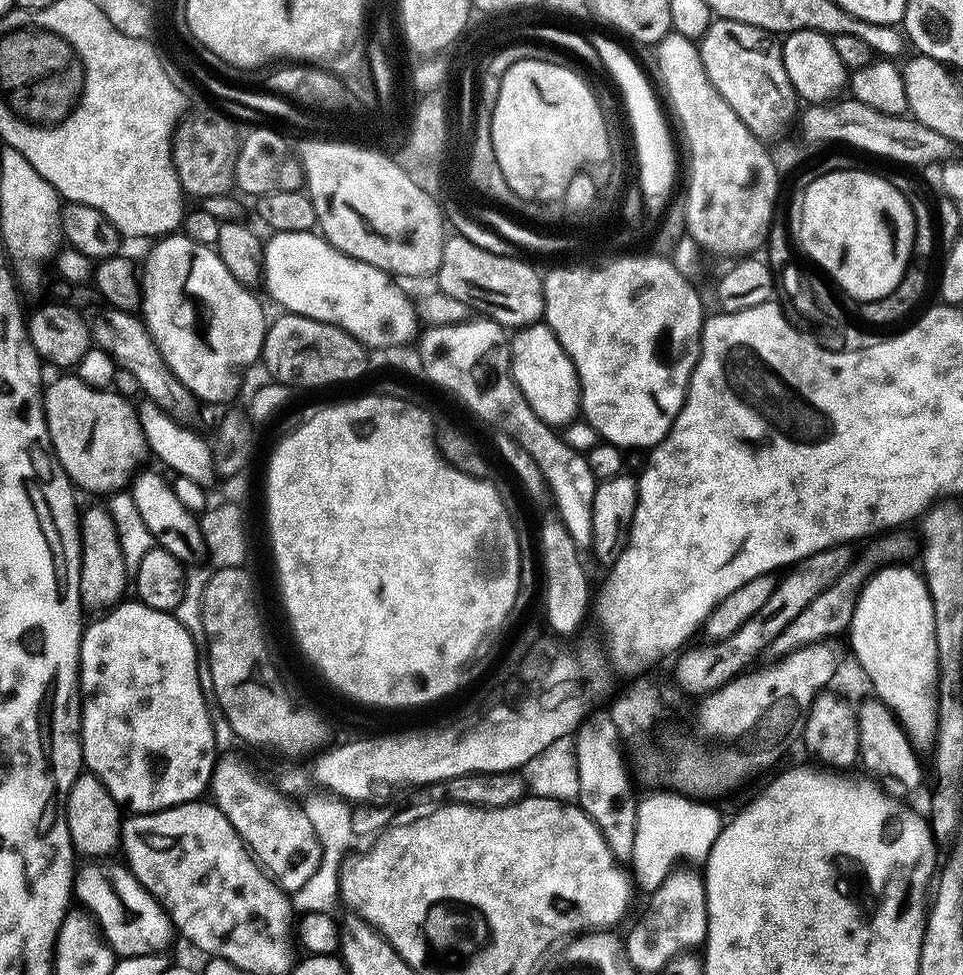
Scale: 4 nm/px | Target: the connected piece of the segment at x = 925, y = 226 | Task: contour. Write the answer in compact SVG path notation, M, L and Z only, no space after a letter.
M900 172L887 173L886 178L893 184L899 192L904 193L908 200L910 210L914 214L914 222L916 223L916 243L912 246L912 259L904 277L898 282L898 286L894 286L894 290L890 290L890 294L886 294L877 300L866 300L859 305L859 319L865 325L875 326L877 329L884 328L887 324L896 324L899 320L907 321L912 311L920 304L920 299L924 296L924 291L928 288L928 259L932 256L932 247L938 244L938 232L934 227L934 208L928 205L928 200L912 185L912 180L908 176L903 176Z

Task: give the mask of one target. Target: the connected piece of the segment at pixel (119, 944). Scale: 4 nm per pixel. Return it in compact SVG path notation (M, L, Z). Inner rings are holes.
M88 862L84 869L79 869L74 880L74 896L87 908L97 924L100 926L104 939L108 941L109 948L116 953L117 957L126 956L151 956L165 951L164 947L171 942L174 937L174 929L168 913L163 906L153 898L147 890L136 880L135 876L128 871L123 863L108 864L112 862Z

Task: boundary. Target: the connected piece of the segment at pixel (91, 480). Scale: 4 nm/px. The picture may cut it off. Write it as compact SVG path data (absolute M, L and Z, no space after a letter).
M60 374L42 395L52 448L77 489L112 492L137 475L139 464L150 451L131 399L119 396L115 390L92 388L76 374Z

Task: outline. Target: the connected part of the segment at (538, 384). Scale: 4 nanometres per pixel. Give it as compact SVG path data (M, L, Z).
M537 322L527 325L511 337L512 373L534 414L553 426L567 426L577 419L581 411L580 406L580 381L576 378L576 367L572 365L572 359L566 354L566 350L558 342L558 338L547 323Z

